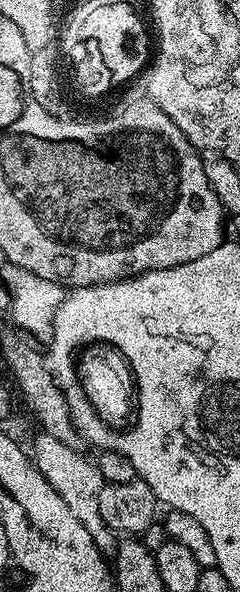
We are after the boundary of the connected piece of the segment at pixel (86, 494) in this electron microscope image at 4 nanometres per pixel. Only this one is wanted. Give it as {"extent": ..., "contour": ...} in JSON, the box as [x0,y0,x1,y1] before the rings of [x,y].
{"extent":[30,432,119,558],"contour":[[[39,432],[37,436],[33,447],[30,447],[33,463],[46,477],[46,481],[50,482],[51,488],[69,506],[70,513],[73,513],[74,517],[85,526],[86,531],[90,534],[90,539],[94,541],[94,545],[98,546],[105,558],[115,558],[119,547],[117,536],[115,532],[108,530],[102,520],[102,513],[99,512],[99,494],[105,485],[100,468],[80,454],[82,452],[63,445],[62,441],[58,441],[57,438],[52,438],[44,432]]]}

